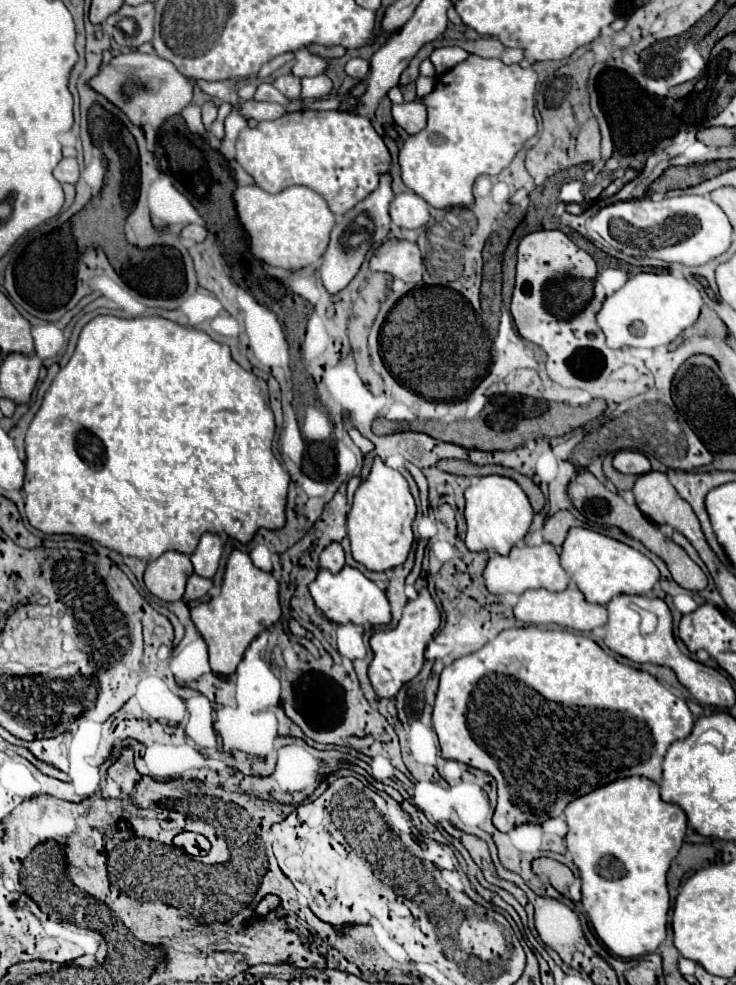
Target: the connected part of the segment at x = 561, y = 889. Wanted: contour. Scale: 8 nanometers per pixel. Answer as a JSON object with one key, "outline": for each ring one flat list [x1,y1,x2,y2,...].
{"outline":[[540,857,540,859,536,859,536,861,532,863,532,869,534,869,536,875,548,877,550,883,552,883,552,887,554,887,558,893,568,895,570,883,574,881,574,875,572,875,572,871,570,871,566,865,558,863,558,861,554,861,554,859,548,859,548,857]]}

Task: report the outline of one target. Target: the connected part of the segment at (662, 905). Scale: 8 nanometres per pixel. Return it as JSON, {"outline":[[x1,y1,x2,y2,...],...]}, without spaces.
{"outline":[[628,777,628,779,618,779,616,783,610,783,608,787,600,787,600,791,592,791,580,799,574,799,566,809,564,809,566,821,568,821,568,835,566,835,566,847,574,857,574,865,580,869,580,879,582,879,582,905,586,909,586,913,590,915,590,921,596,929,596,935,600,937,600,941,616,955,622,959,632,959,632,957,640,957,646,953,656,951,656,947,666,939,666,917,668,917,668,909,670,909,670,897,668,897,668,889,666,889,666,873,668,867,672,863,672,859,678,855,682,843,684,843,684,835,686,835,686,813,672,803,664,803,660,799,658,793,658,785,652,783,650,779,644,777]]}

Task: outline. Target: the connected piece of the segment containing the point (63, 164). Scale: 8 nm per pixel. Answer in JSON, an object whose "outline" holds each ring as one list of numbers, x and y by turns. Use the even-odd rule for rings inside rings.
{"outline":[[64,157,56,169,54,169,54,177,60,183,76,183,78,181,78,163,74,157]]}

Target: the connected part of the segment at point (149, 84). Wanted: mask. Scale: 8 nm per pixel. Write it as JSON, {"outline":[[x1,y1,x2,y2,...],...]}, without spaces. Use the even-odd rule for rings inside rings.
{"outline":[[130,51,114,57,108,65,100,67,100,73,90,79,90,85,102,93,110,103,118,105,136,125,160,127,168,117,178,115,192,101,194,83,184,77,174,63,158,55]]}

